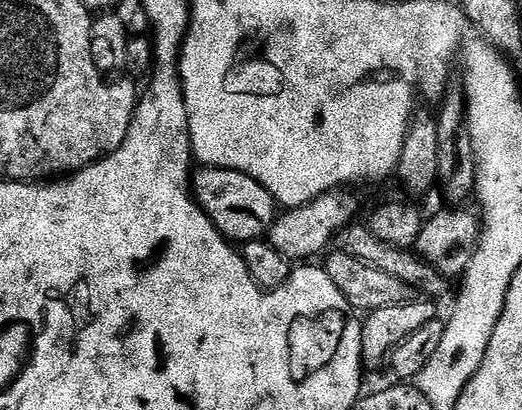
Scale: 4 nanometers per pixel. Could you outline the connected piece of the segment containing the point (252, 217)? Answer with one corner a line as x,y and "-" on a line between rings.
201,167
192,174
191,188
197,204
213,220
213,226
230,242
246,243
264,238
278,219
277,198
246,173
234,169

